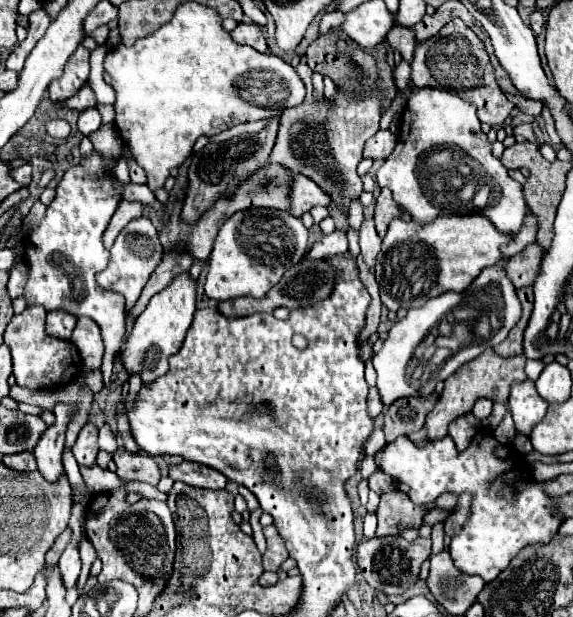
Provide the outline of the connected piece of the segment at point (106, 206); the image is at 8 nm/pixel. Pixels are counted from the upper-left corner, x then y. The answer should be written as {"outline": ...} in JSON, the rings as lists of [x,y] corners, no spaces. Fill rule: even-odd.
{"outline":[[[94,151],[80,159],[78,165],[66,169],[56,187],[56,197],[48,205],[44,219],[26,239],[24,259],[28,263],[28,281],[24,287],[24,301],[28,307],[42,305],[46,311],[68,311],[74,317],[90,317],[98,323],[106,341],[102,359],[102,375],[108,385],[112,375],[114,355],[120,349],[126,333],[126,309],[122,295],[102,289],[94,275],[104,271],[110,263],[110,251],[102,243],[102,235],[120,203],[120,183],[106,171],[108,163]],[[84,169],[84,171],[80,171]]]}

